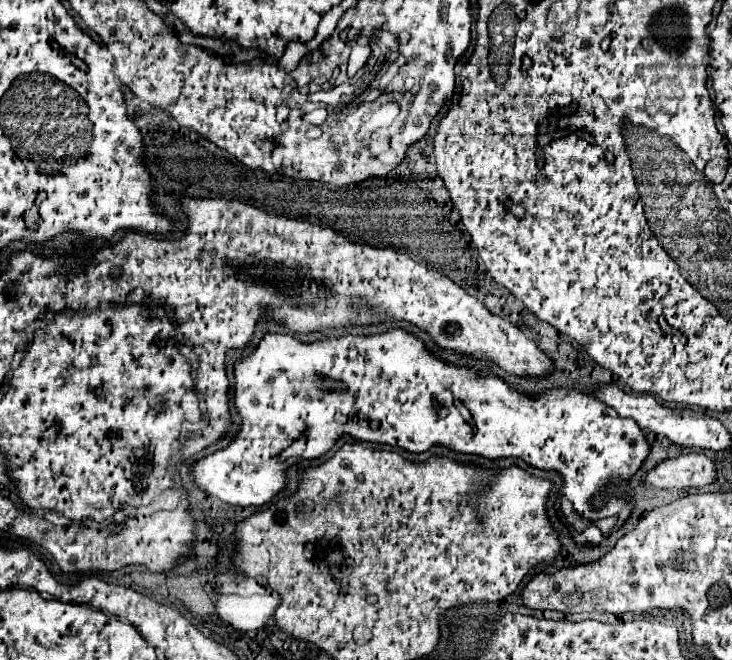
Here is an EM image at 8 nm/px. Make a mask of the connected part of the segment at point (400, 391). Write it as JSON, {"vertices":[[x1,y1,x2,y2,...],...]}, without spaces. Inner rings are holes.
{"vertices":[[390,327,380,335,342,335,340,339,326,337,312,343,302,343,292,335,264,333,258,347,252,353,242,355,234,363,234,377,234,405,242,419,242,443,230,443,228,447,218,449,212,455,196,459,190,465,190,477,204,493,240,507,264,505,284,487,284,471,300,459,276,461,276,455,302,433,308,431,307,450,303,453,303,459,324,455,338,437,348,433,354,439,388,443,416,453,422,453,432,445,446,445,458,453,476,453,488,459,520,457,532,467,548,471,554,469,562,473,562,491,580,515,590,521,610,519,610,525,606,525,604,531,600,525,590,525,580,535,578,543,598,545,606,535,610,535,610,531,622,527,622,523,632,513,632,505,622,499,622,491,618,491,616,487,610,487,606,491,608,499,602,505,592,505,590,499,604,485,610,485,610,481,624,481,634,475,650,449,644,433,634,421,618,417,612,407,598,401,596,397,564,387,548,389,540,395,520,393,494,373,480,373,474,371,474,367,454,365,450,361,438,359,432,351,426,349,422,339,402,327],[318,377,338,377,338,381,342,381,346,389,322,389,322,385,318,385],[454,399,460,399,470,411,468,419,458,413,458,409,454,407]]}

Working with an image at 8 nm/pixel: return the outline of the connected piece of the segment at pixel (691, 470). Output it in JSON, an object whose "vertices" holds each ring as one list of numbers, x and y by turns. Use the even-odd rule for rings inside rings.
{"vertices":[[688,453,660,461,640,483,656,489,688,489,704,487,714,479,714,463,702,453]]}

